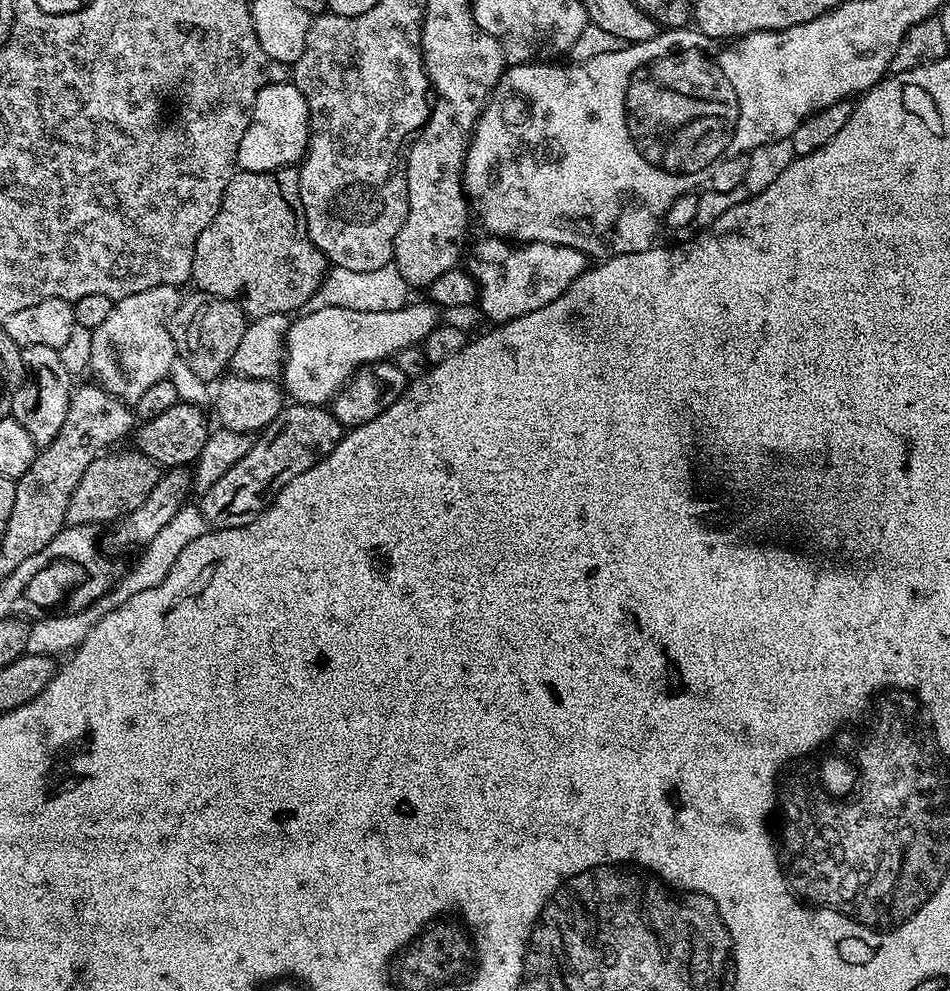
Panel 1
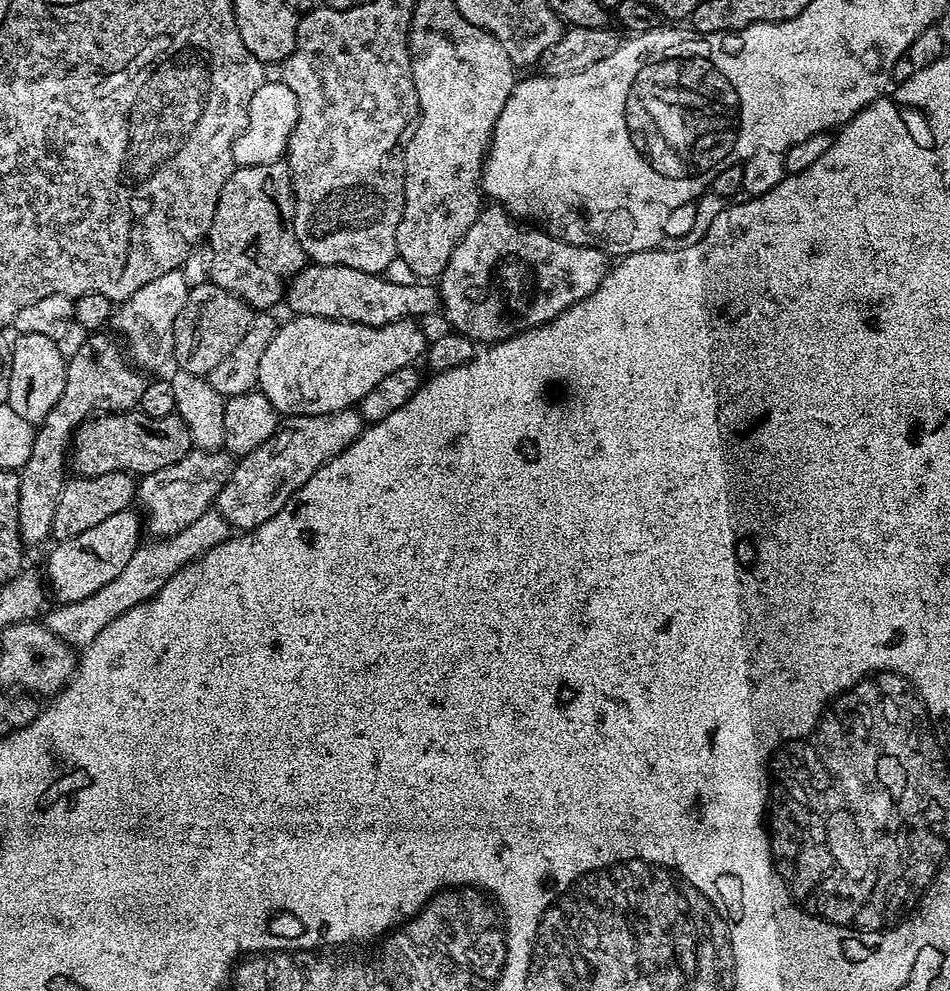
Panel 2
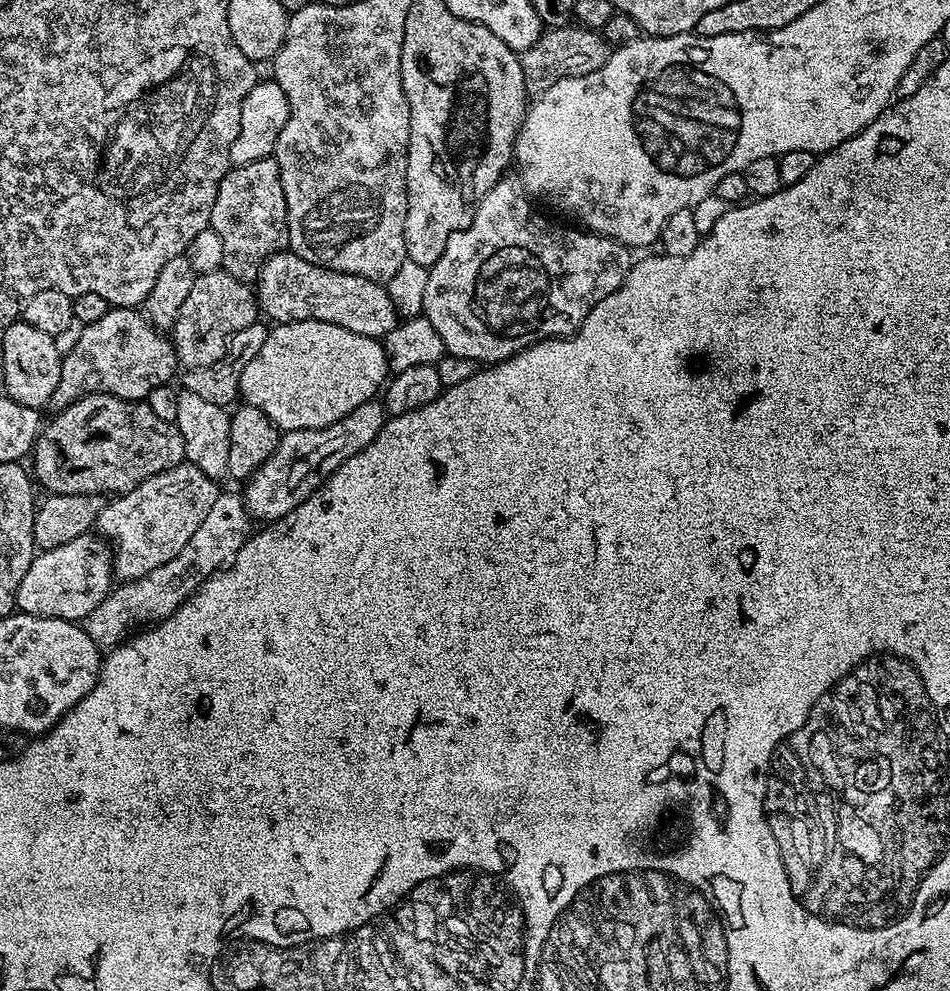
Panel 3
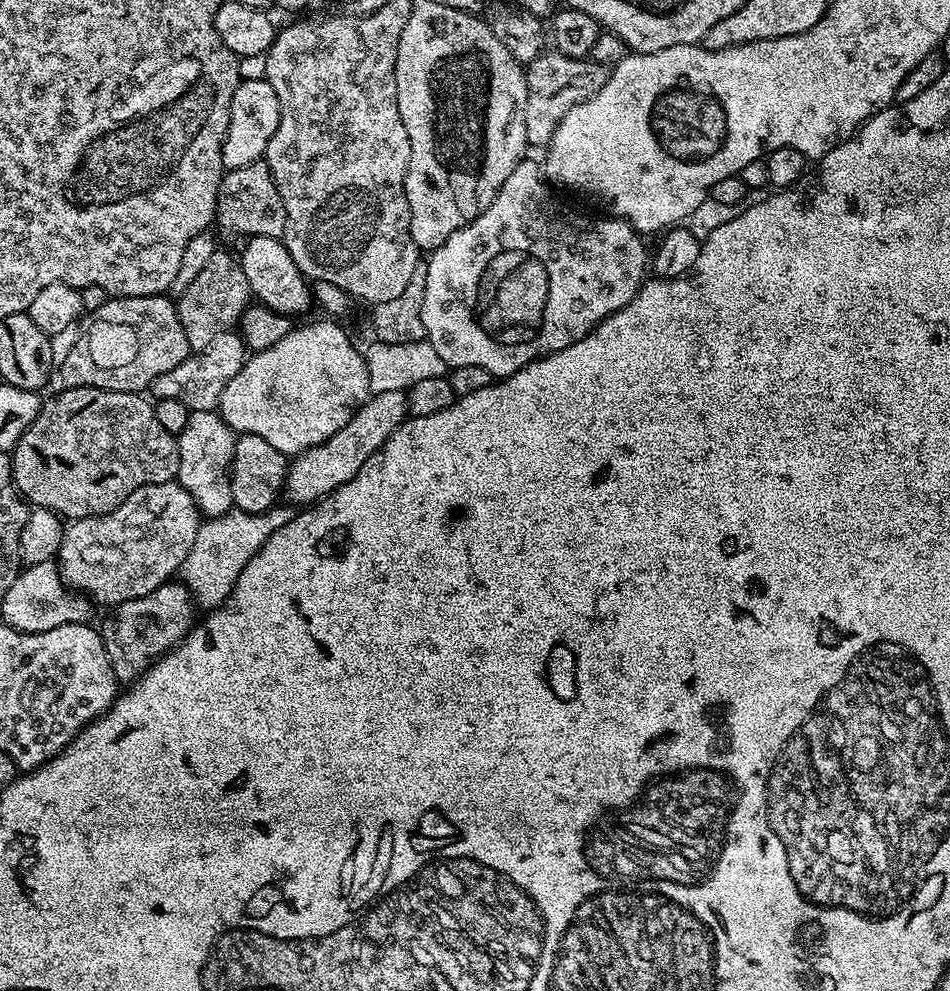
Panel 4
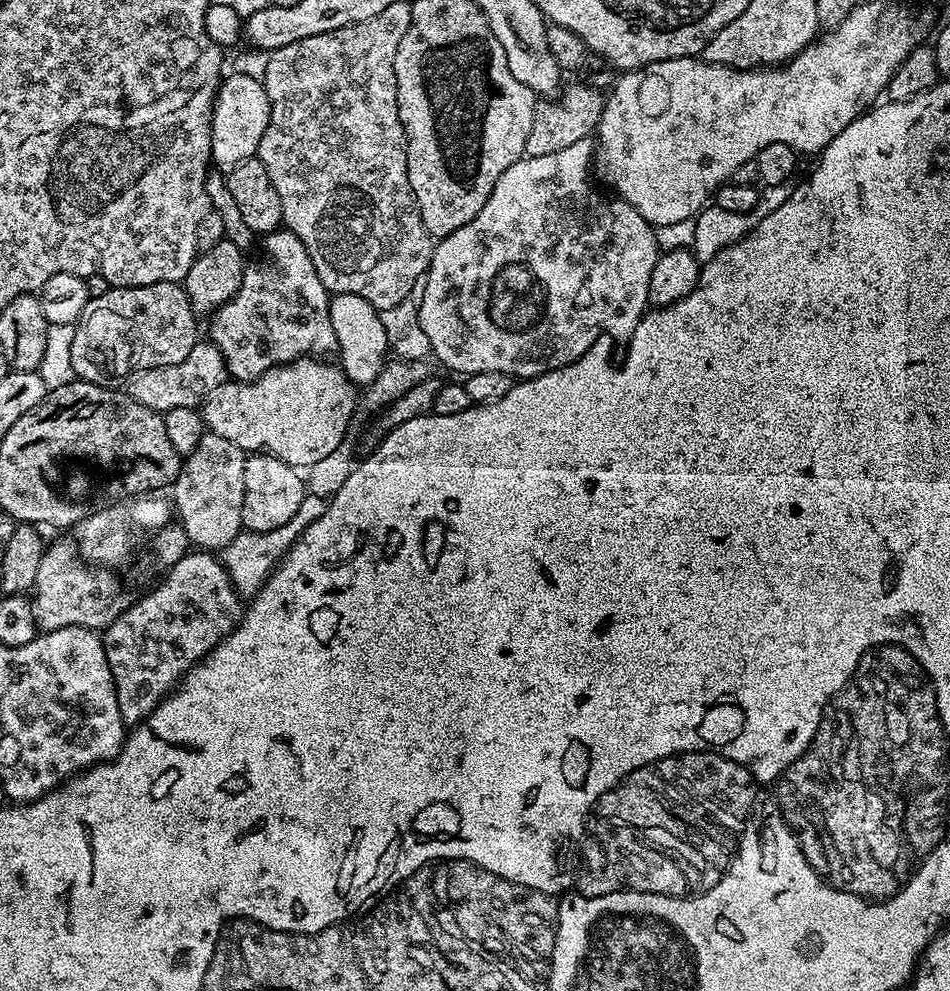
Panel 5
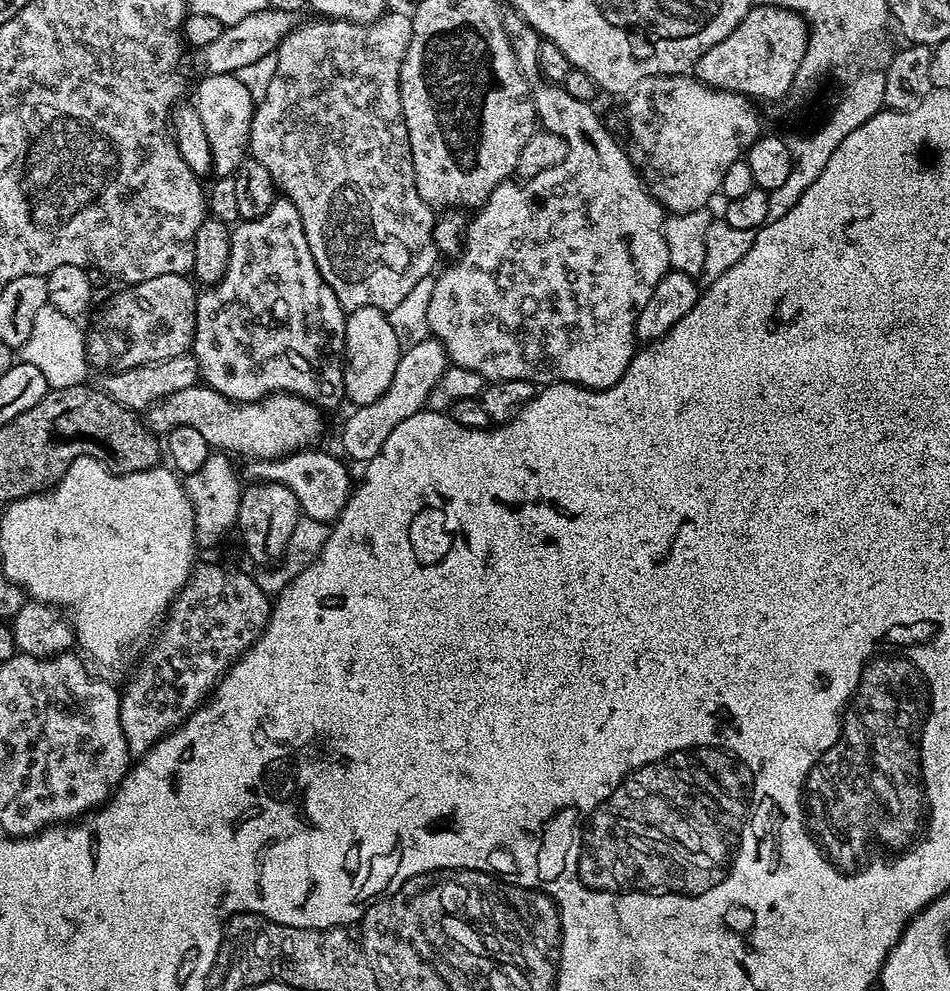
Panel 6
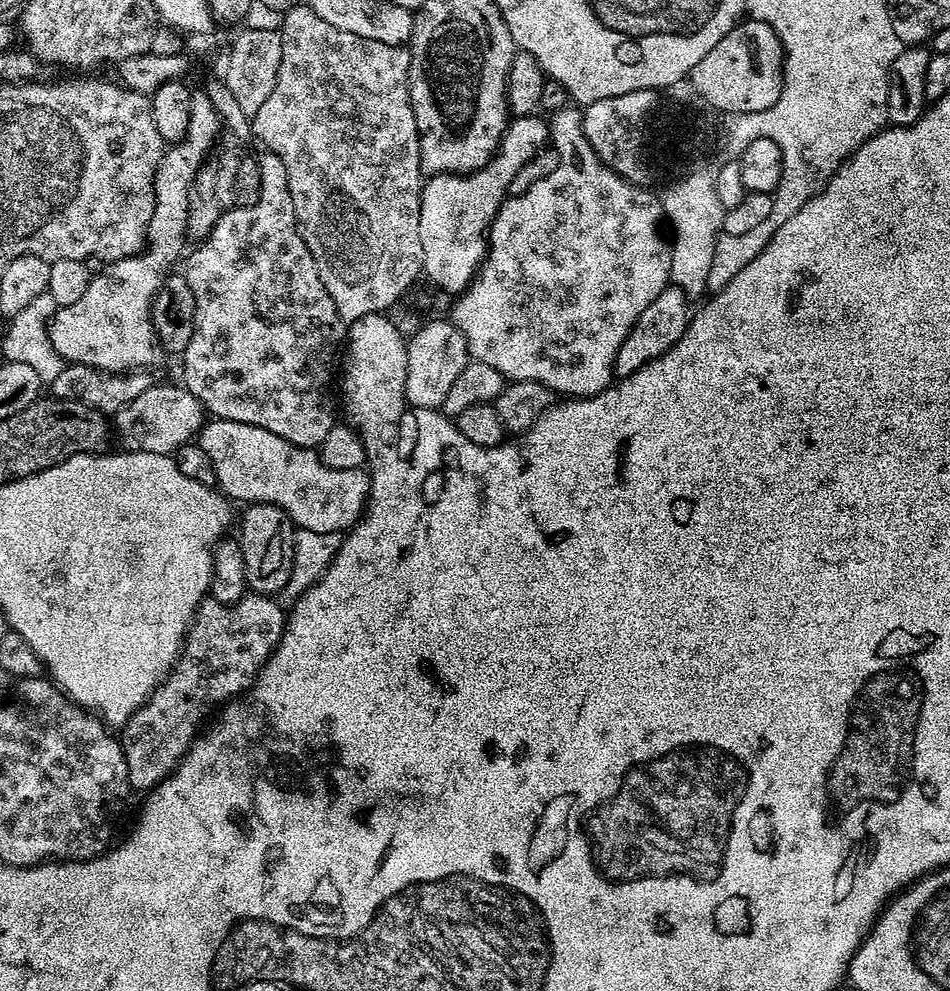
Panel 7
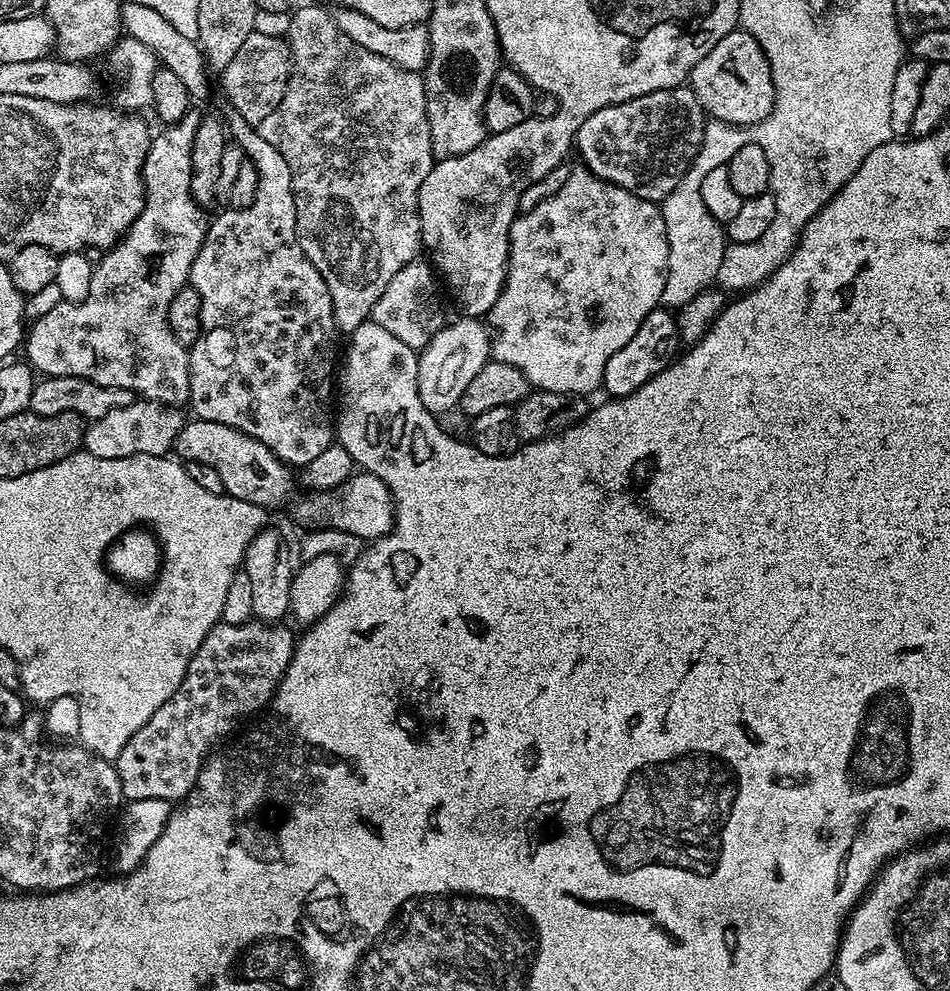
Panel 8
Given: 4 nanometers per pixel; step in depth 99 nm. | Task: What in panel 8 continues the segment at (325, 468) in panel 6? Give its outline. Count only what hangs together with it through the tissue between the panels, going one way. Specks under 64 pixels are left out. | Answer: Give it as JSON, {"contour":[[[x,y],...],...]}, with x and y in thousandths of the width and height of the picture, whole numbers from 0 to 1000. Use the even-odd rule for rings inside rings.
{"contour":[[[199,423],[187,438],[183,456],[191,465],[217,466],[234,482],[237,497],[255,507],[263,507],[286,515],[307,496],[308,473],[295,465],[272,442],[255,438],[234,426]],[[376,475],[366,481],[362,487],[354,492],[340,494],[324,494],[321,501],[316,501],[308,511],[307,517],[316,529],[324,529],[325,534],[336,535],[351,533],[357,537],[367,537],[376,546],[391,547],[404,541],[413,533],[413,526],[417,524],[417,510],[413,507],[413,499],[393,476]]]}

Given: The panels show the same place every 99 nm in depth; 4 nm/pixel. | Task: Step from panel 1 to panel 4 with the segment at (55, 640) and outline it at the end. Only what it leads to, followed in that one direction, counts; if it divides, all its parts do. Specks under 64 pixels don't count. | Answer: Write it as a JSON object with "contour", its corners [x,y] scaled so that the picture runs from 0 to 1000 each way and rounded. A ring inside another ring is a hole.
{"contour":[[[292,511],[275,518],[243,515],[212,528],[204,549],[187,576],[188,584],[197,591],[198,598],[212,615],[231,614],[236,608],[246,595],[255,575],[259,575],[259,567],[272,559],[288,535],[297,535],[297,531],[307,525],[309,517],[306,512],[303,513]]]}

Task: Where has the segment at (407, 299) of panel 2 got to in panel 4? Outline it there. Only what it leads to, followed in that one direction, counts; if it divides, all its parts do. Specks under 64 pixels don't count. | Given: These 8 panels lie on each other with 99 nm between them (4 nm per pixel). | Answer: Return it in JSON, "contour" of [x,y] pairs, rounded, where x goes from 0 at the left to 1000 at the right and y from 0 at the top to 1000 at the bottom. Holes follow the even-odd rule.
{"contour":[[[262,238],[256,243],[257,251],[251,254],[251,261],[266,300],[277,310],[312,321],[315,315],[331,307],[331,291],[320,280],[321,275],[312,267],[305,252],[301,252],[298,241],[288,238]]]}

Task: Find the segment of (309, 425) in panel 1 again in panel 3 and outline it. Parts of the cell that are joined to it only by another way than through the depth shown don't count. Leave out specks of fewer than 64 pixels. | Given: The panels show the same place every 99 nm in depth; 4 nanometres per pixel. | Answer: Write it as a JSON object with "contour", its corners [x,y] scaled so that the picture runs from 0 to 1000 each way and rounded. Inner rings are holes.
{"contour":[[[393,402],[381,406],[364,422],[352,426],[346,432],[332,432],[331,434],[309,434],[300,436],[295,441],[288,458],[265,480],[262,480],[256,489],[255,504],[257,512],[261,514],[262,522],[266,526],[285,527],[295,525],[305,515],[318,511],[326,498],[331,498],[341,486],[364,466],[364,462],[373,462],[377,454],[385,454],[394,442],[402,434],[406,417],[403,407]]]}

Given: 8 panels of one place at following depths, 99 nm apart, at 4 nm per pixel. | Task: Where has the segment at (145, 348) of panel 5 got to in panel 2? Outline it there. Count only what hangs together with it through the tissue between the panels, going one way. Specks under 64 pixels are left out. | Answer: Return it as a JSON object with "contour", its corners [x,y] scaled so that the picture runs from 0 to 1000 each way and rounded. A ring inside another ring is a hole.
{"contour":[[[94,337],[82,355],[71,360],[69,390],[65,390],[65,402],[57,406],[57,414],[53,414],[38,432],[36,454],[32,462],[27,462],[27,470],[20,473],[19,531],[26,550],[42,549],[55,540],[57,515],[69,487],[67,472],[69,476],[76,441],[81,432],[98,418],[140,415],[149,402],[153,380],[136,366],[128,351],[126,356],[125,349],[109,338]]]}

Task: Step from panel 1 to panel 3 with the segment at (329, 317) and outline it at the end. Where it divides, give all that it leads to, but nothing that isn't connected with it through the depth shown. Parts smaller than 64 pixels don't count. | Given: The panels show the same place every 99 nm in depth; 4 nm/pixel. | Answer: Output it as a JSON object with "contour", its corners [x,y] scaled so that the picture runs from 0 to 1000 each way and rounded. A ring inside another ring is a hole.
{"contour":[[[315,323],[304,327],[291,327],[276,345],[276,353],[255,373],[253,400],[256,407],[267,410],[280,418],[296,437],[309,434],[346,432],[352,426],[364,422],[368,414],[393,403],[405,391],[411,379],[407,353],[400,343],[360,333],[347,325]]]}

